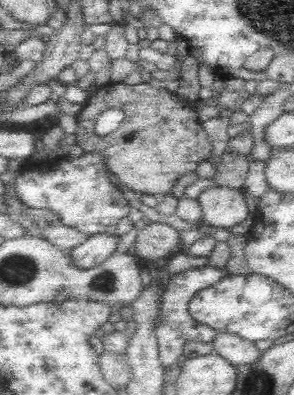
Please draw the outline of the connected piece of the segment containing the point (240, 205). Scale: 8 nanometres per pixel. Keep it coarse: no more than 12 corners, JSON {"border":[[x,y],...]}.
{"border":[[240,189],[199,195],[202,222],[233,228],[248,217]]}

